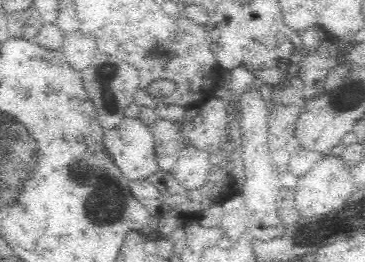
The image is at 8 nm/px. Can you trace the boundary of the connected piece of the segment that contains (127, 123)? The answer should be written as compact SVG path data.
M124 118L118 128L106 130L103 132L104 149L114 160L114 164L121 170L122 174L129 179L147 179L152 173L158 171L158 165L155 159L155 143L150 122L140 122L134 118Z

